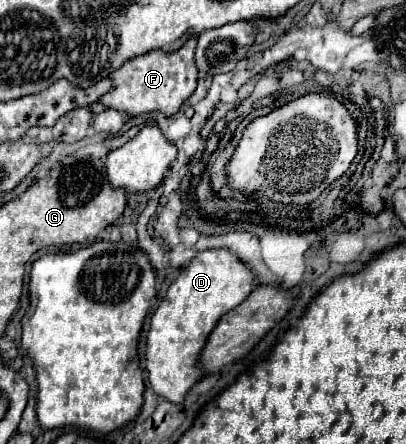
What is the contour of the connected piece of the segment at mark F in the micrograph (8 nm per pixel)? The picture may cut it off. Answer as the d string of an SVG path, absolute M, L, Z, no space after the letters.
M189 39L177 53L151 51L151 55L141 55L139 59L125 63L119 71L115 71L115 75L111 75L111 79L115 79L115 87L103 95L101 103L109 105L111 109L127 111L131 117L151 111L161 111L167 117L173 117L197 87L195 43L197 39Z

